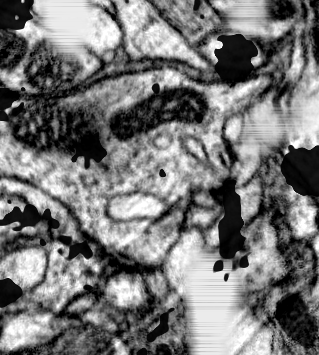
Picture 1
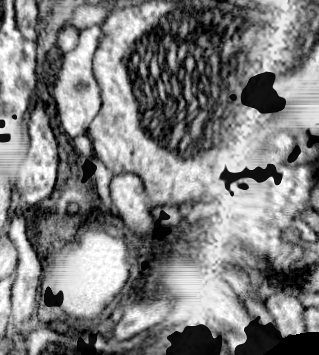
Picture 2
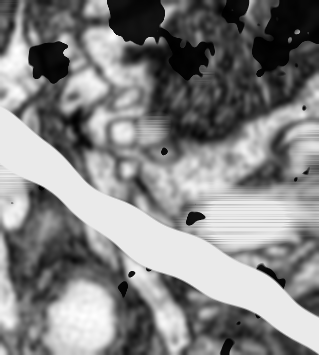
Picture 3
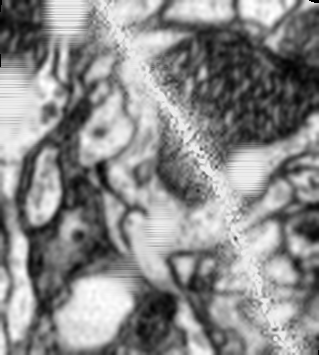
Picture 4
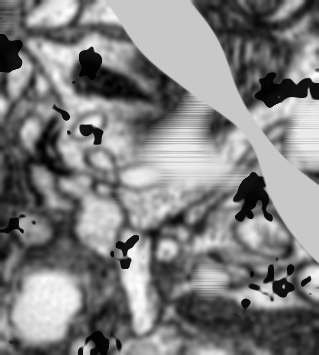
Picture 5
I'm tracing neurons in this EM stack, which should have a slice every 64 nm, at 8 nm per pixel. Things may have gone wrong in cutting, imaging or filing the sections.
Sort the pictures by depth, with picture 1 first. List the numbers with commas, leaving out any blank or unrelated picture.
1, 5, 3, 4, 2

